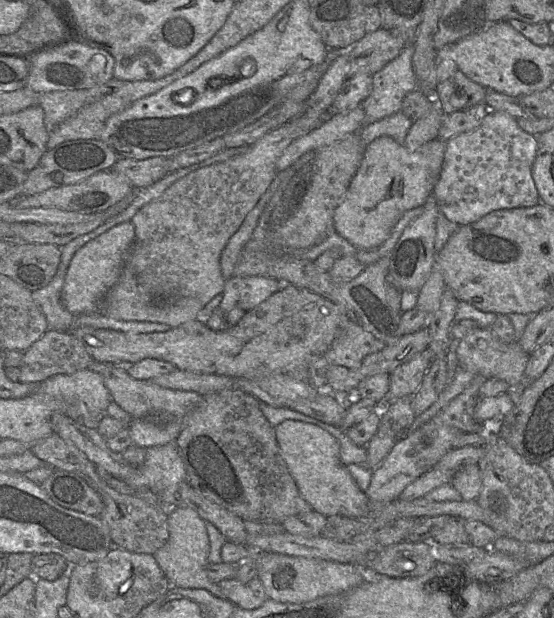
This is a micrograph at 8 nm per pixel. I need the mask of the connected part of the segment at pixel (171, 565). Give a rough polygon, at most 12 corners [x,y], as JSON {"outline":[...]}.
{"outline":[[169,512],[167,542],[153,556],[171,586],[227,599],[206,573],[206,522]]}

